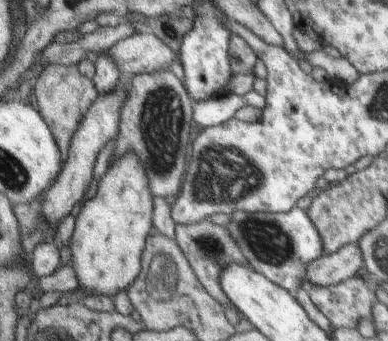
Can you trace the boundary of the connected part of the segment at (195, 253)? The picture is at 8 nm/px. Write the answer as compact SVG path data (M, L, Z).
M204 219L199 223L191 225L175 225L175 243L182 251L191 271L196 276L200 286L211 296L218 304L230 304L227 295L224 294L222 286L220 286L219 278L222 274L223 266L228 266L232 263L248 265L247 259L243 256L238 244L231 237L230 231L225 227L211 224L208 219Z

